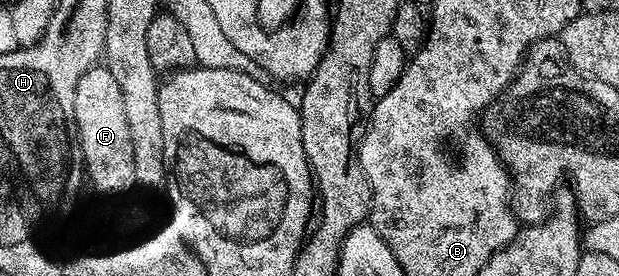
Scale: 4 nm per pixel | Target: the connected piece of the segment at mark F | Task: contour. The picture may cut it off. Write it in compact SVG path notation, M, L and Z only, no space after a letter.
M96 64L92 66L85 72L85 76L81 76L81 80L77 80L77 92L73 92L73 116L79 133L79 147L83 153L86 181L92 182L103 194L119 194L122 190L129 189L130 186L134 187L136 181L133 176L133 136L129 136L129 124L125 121L125 100L121 100L121 87L117 84L117 80L113 80L113 72L109 72L106 65Z

